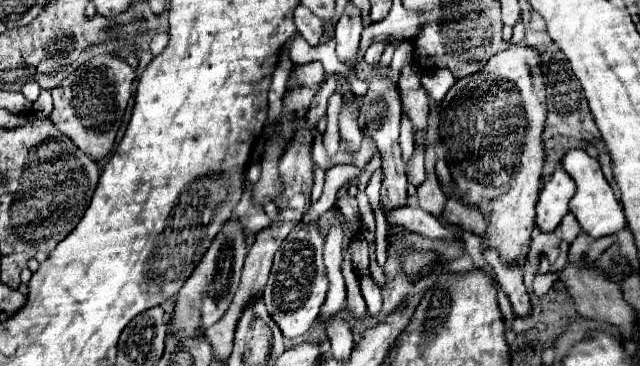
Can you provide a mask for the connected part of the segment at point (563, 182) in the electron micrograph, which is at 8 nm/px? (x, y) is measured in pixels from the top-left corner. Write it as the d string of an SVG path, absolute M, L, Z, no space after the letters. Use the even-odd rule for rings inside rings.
M558 167L540 191L540 199L536 205L536 225L542 231L554 231L558 227L562 217L568 213L568 203L574 197L574 191L574 179L562 167Z

